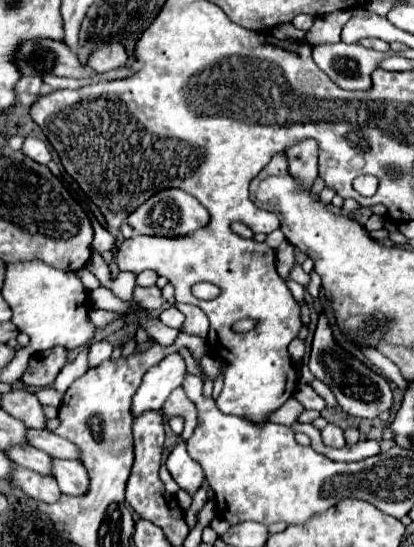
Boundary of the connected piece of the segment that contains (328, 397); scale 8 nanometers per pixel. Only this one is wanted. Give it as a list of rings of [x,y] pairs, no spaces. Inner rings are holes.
[[[313,380],[313,382],[311,382],[311,388],[313,388],[321,398],[325,398],[327,406],[337,406],[337,400],[333,398],[333,392],[329,390],[329,386],[325,386],[325,384],[319,382],[319,380]]]

